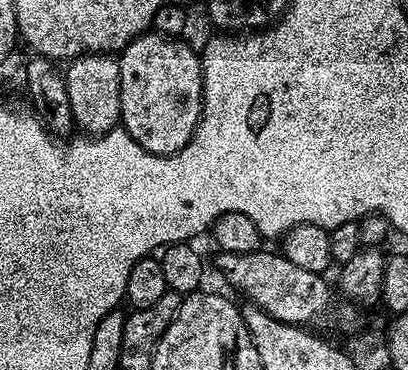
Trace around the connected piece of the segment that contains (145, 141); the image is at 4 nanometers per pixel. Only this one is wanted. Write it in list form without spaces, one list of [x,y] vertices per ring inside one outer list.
[[[142,31],[130,45],[120,50],[119,79],[121,80],[121,125],[139,147],[149,153],[167,157],[188,145],[195,127],[201,121],[201,59],[185,39],[165,37],[162,33]]]

